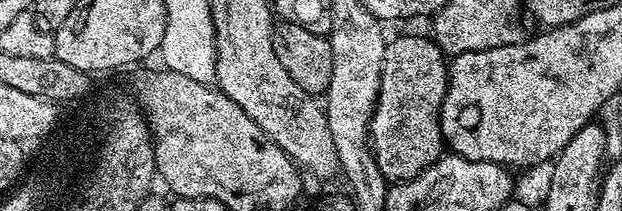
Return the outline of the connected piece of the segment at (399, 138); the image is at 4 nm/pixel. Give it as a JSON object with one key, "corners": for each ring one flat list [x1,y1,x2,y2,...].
{"corners":[[399,35,385,49,379,99,371,118,371,151,389,181,417,177,445,151,439,110,447,92,448,64,434,38,424,35]]}

